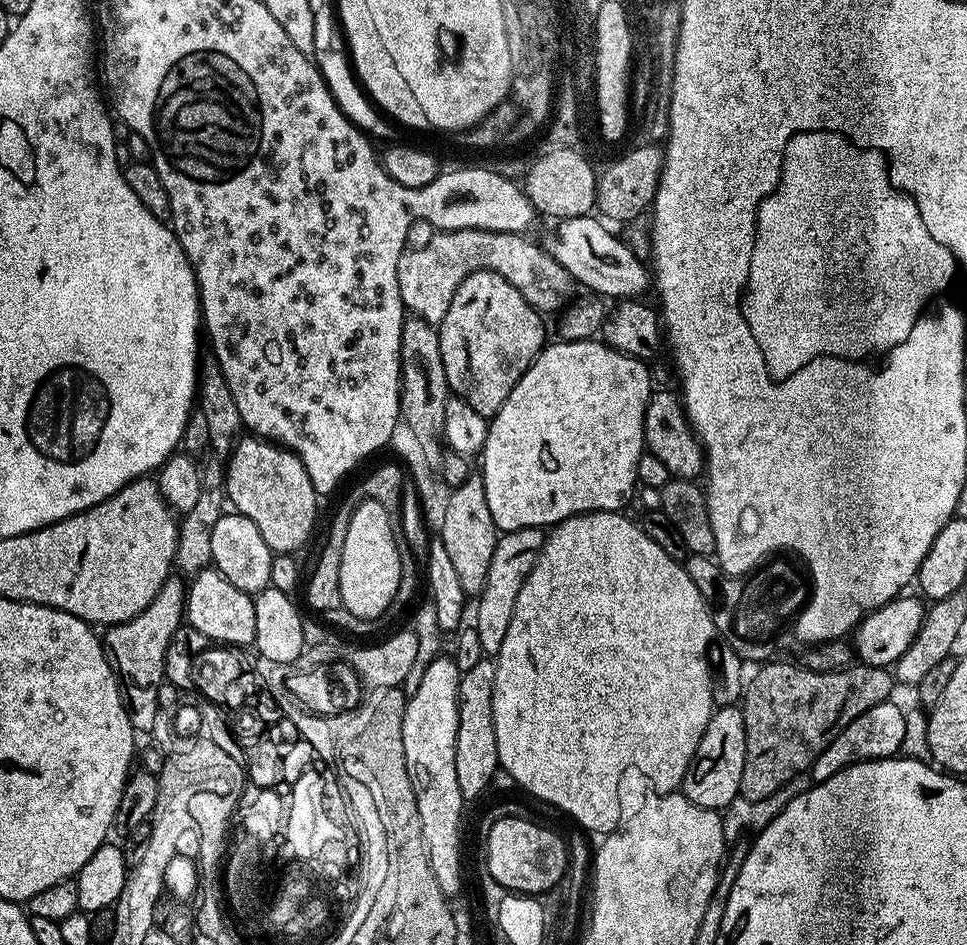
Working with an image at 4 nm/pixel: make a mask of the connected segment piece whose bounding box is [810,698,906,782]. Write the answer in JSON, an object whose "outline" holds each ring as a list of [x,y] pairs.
{"outline":[[[892,698],[883,700],[878,706],[870,706],[866,714],[858,714],[858,718],[854,718],[854,722],[850,722],[850,726],[846,726],[846,730],[842,730],[842,734],[838,734],[838,738],[818,754],[810,769],[813,781],[834,778],[834,774],[846,770],[851,764],[895,757],[900,752],[902,737],[906,735],[906,712],[894,701]]]}

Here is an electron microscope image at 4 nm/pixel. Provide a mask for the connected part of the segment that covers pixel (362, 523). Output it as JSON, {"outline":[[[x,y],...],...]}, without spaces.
{"outline":[[[371,498],[361,499],[360,504],[352,511],[352,517],[346,530],[346,542],[342,546],[340,563],[340,602],[343,611],[357,616],[360,620],[376,620],[387,608],[393,607],[400,581],[400,563],[398,550],[392,537],[390,526],[390,509],[382,502]]]}

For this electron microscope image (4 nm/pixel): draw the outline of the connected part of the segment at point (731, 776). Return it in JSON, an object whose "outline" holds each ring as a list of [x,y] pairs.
{"outline":[[[739,707],[716,708],[713,711],[710,722],[702,734],[702,742],[698,742],[698,750],[688,767],[688,773],[684,776],[682,794],[690,802],[694,802],[703,808],[715,808],[723,810],[740,796],[740,779],[744,769],[746,758],[746,734],[744,733],[744,713]]]}

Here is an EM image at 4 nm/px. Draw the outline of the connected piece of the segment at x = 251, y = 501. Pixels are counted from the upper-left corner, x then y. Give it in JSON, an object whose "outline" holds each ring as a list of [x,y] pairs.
{"outline":[[[243,438],[235,441],[235,447],[226,460],[224,468],[223,489],[226,500],[237,513],[250,518],[273,553],[299,553],[299,548],[312,536],[312,527],[316,524],[316,503],[318,497],[310,482],[310,474],[306,474],[306,466],[290,449],[270,440],[259,438]]]}

